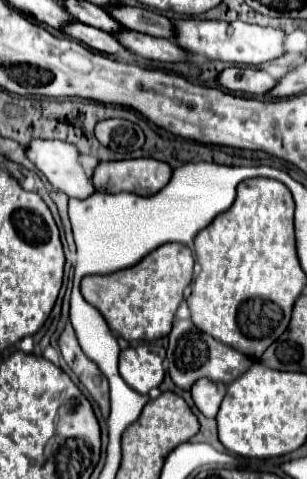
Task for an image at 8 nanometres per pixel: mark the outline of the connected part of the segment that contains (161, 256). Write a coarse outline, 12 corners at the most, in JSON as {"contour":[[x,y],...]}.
{"contour":[[166,243],[84,277],[84,299],[126,341],[170,333],[194,257]]}

